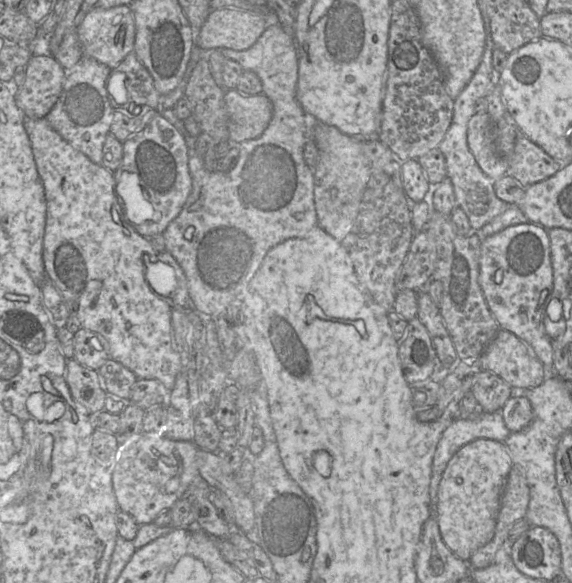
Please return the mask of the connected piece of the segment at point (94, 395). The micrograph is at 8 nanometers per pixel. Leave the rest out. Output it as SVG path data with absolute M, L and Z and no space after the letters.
M75 359L67 360L66 381L73 399L93 416L105 410L107 392L95 370L80 365Z

